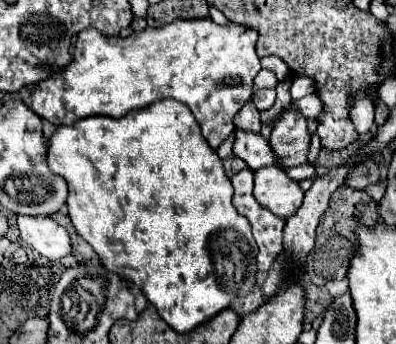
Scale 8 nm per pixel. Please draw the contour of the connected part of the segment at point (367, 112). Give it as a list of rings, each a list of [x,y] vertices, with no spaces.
[[[367,93],[355,97],[355,105],[351,109],[351,119],[359,131],[359,135],[367,135],[373,127],[373,101]]]

